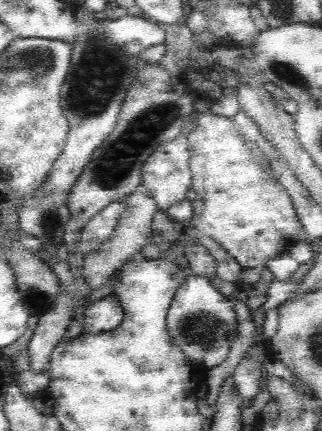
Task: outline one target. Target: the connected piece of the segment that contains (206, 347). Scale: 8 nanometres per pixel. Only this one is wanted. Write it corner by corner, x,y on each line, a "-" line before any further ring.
188,273
175,291
167,311
167,330
173,343
192,363
202,363
208,369
224,361
239,337
236,312
230,297
226,297
204,275

